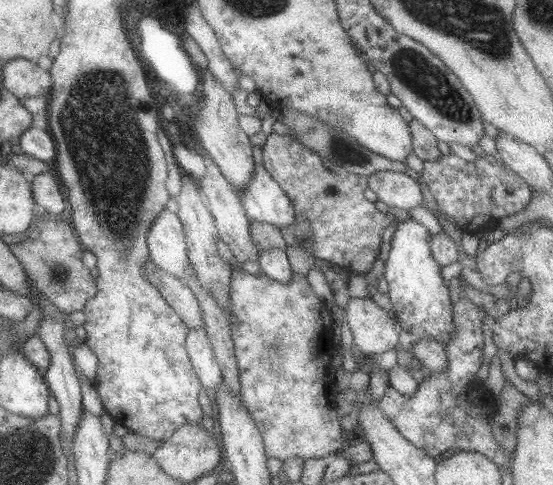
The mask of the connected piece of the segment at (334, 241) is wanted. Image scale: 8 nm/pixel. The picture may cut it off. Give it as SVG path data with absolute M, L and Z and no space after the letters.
M270 133L261 148L263 149L264 167L280 184L293 203L296 215L291 229L297 237L298 245L302 247L303 236L307 231L311 231L312 243L308 249L315 258L325 259L332 264L336 263L350 274L366 275L372 269L372 264L378 259L380 243L383 242L382 230L390 226L386 213L380 212L374 206L374 202L364 196L364 190L368 187L368 177L350 173L343 167L322 159L321 155L296 142L288 134Z

